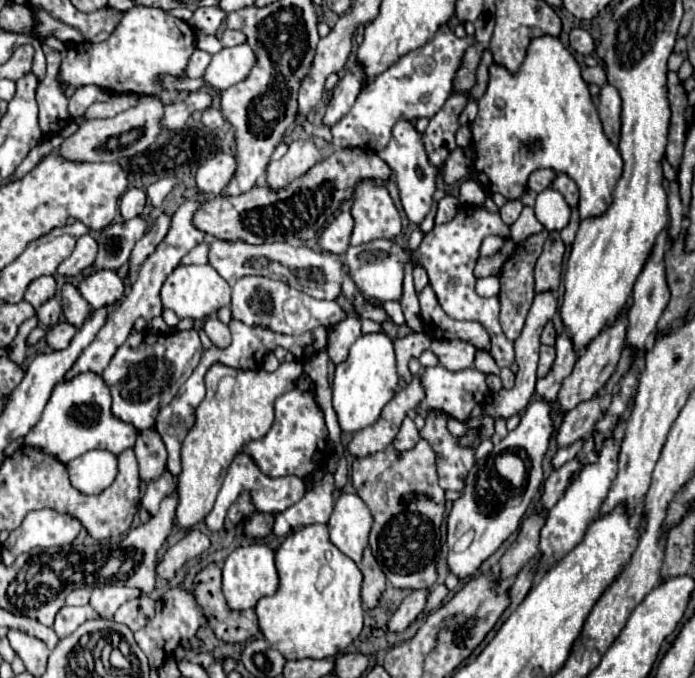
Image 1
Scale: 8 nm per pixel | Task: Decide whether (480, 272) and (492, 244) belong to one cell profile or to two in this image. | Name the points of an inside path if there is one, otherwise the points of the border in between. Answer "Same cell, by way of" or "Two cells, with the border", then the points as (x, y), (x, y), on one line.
Two cells, with the border (481, 256), (491, 257), (492, 255), (495, 255), (497, 252), (499, 252)

